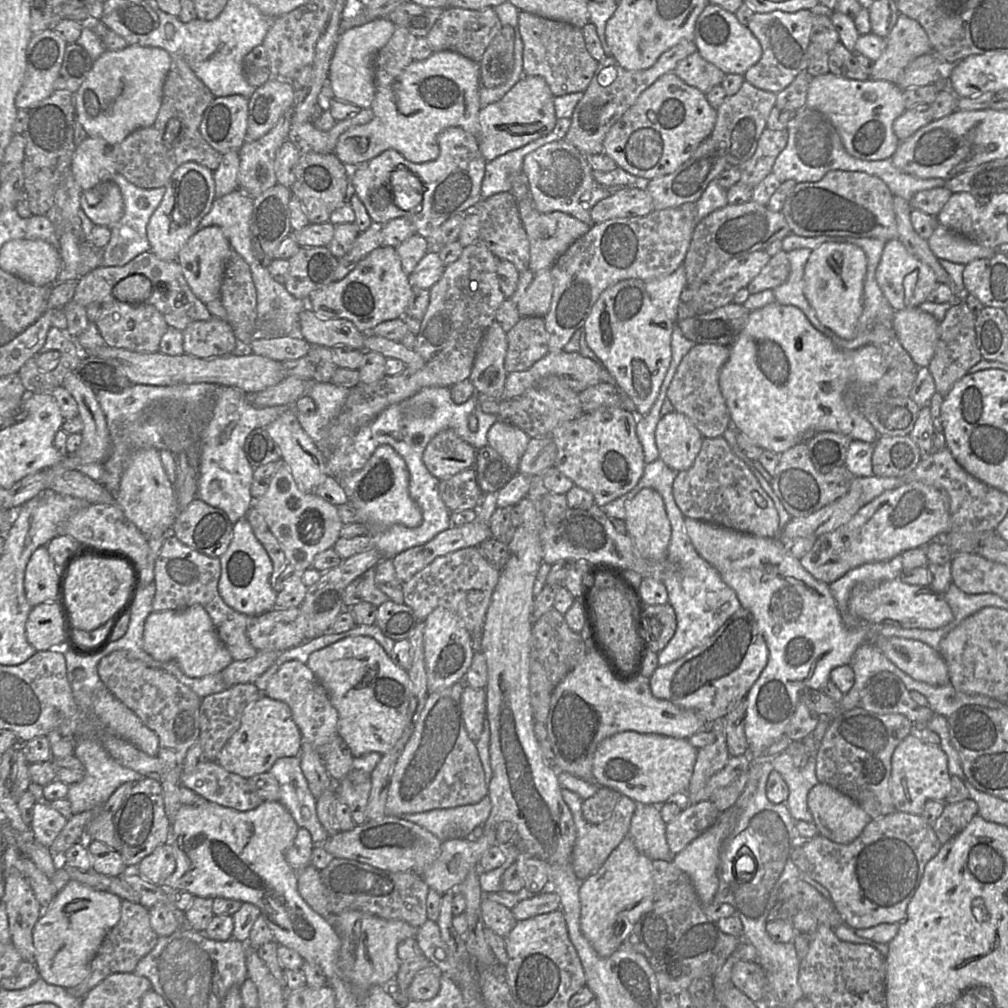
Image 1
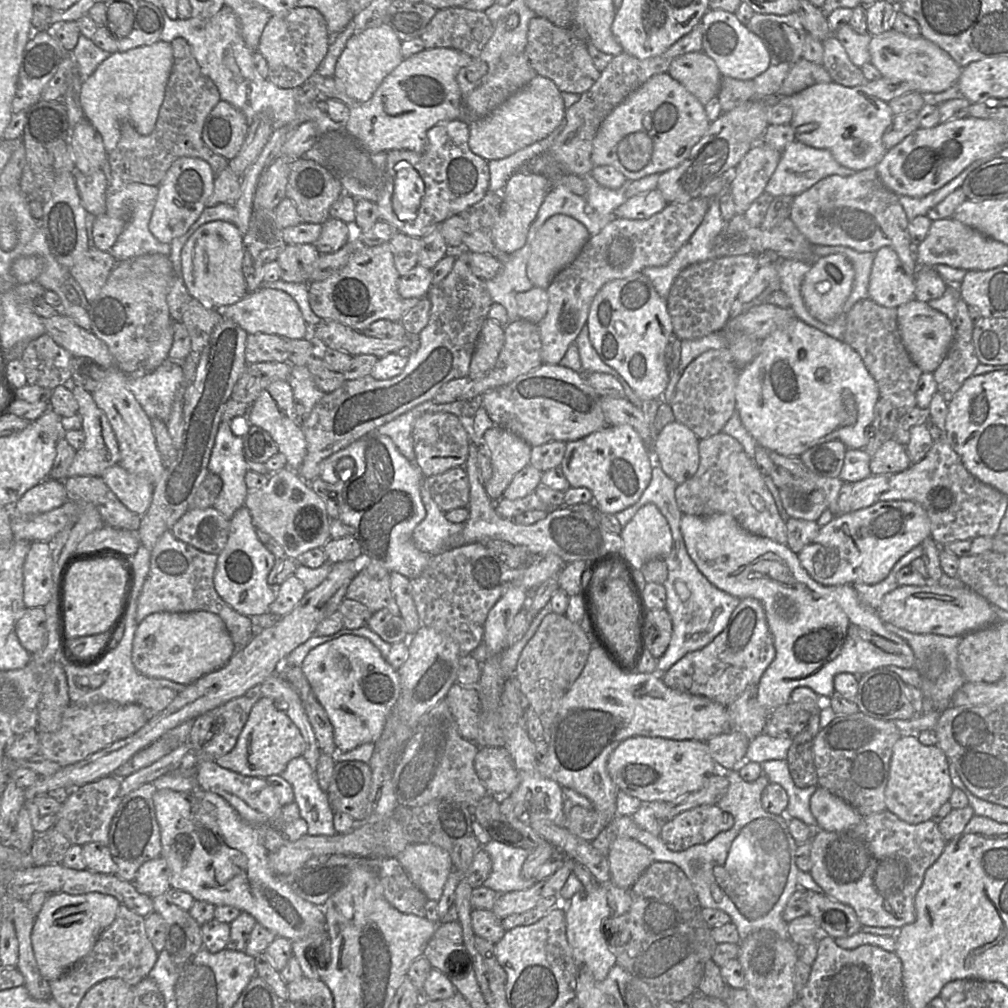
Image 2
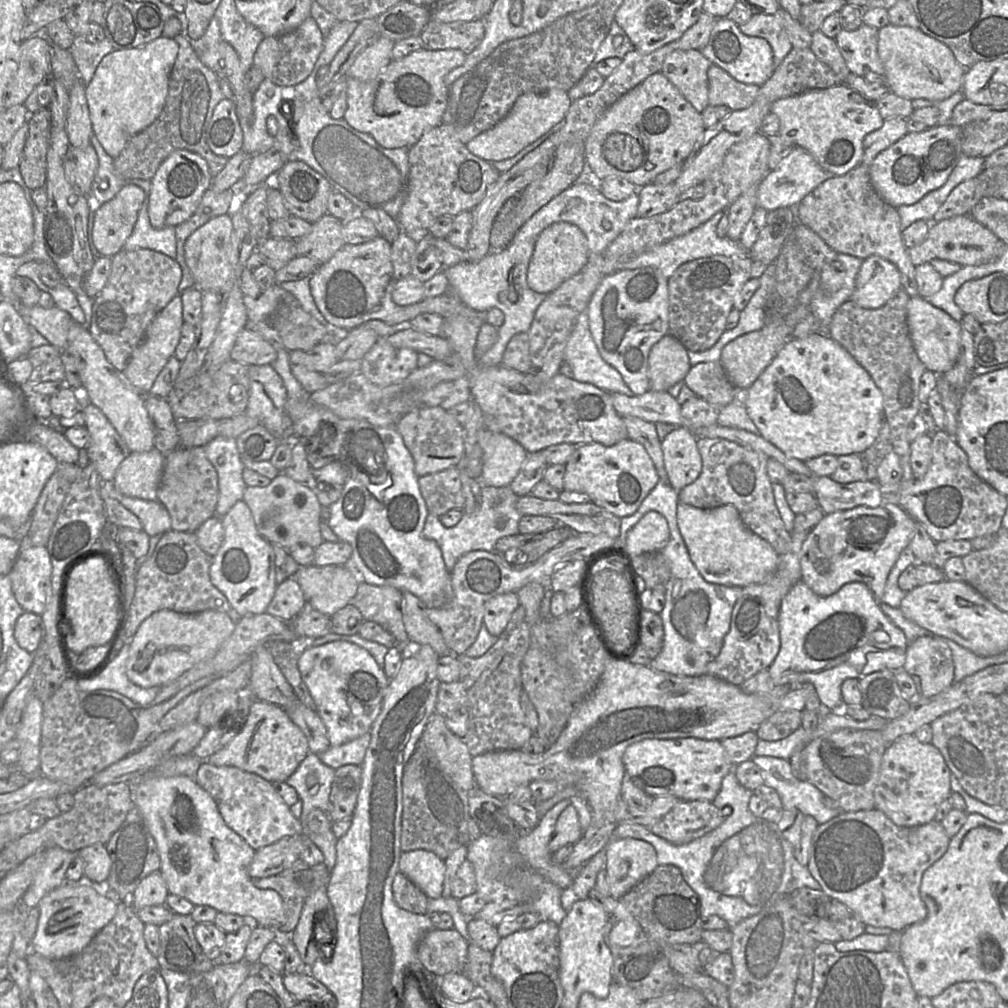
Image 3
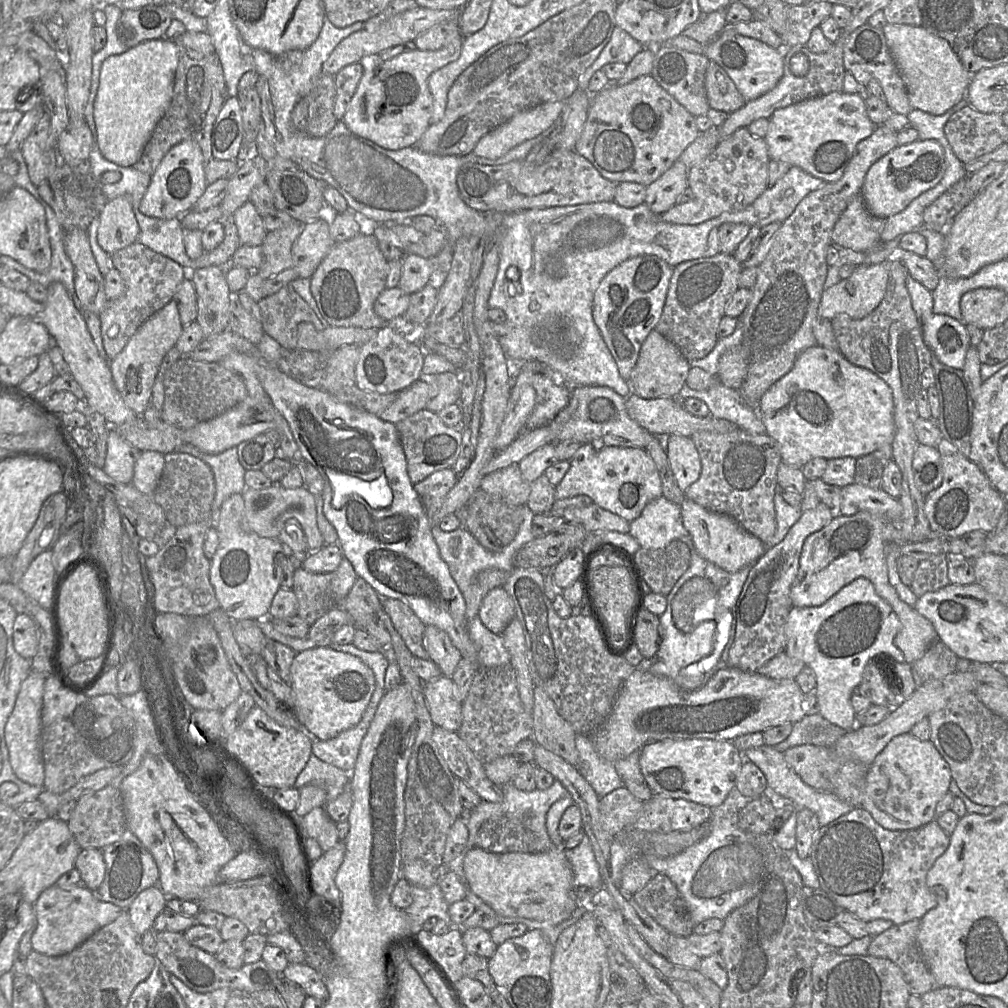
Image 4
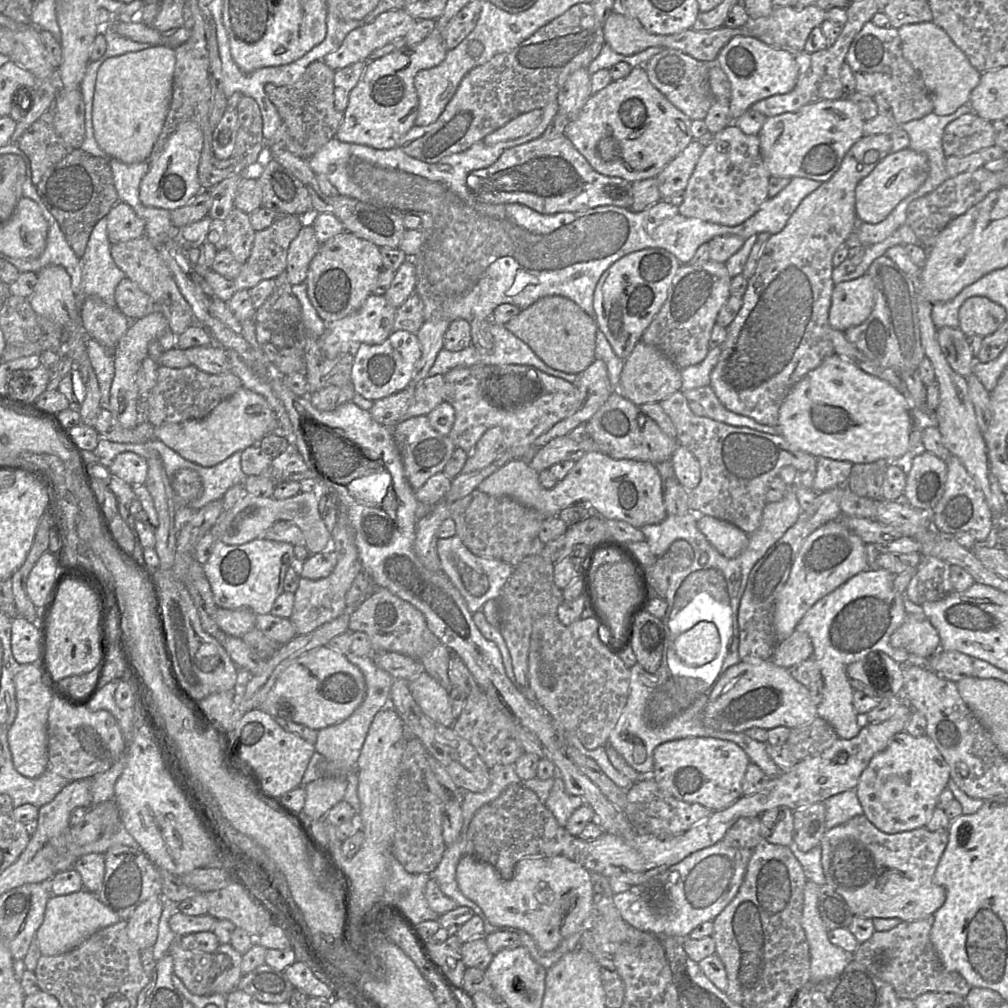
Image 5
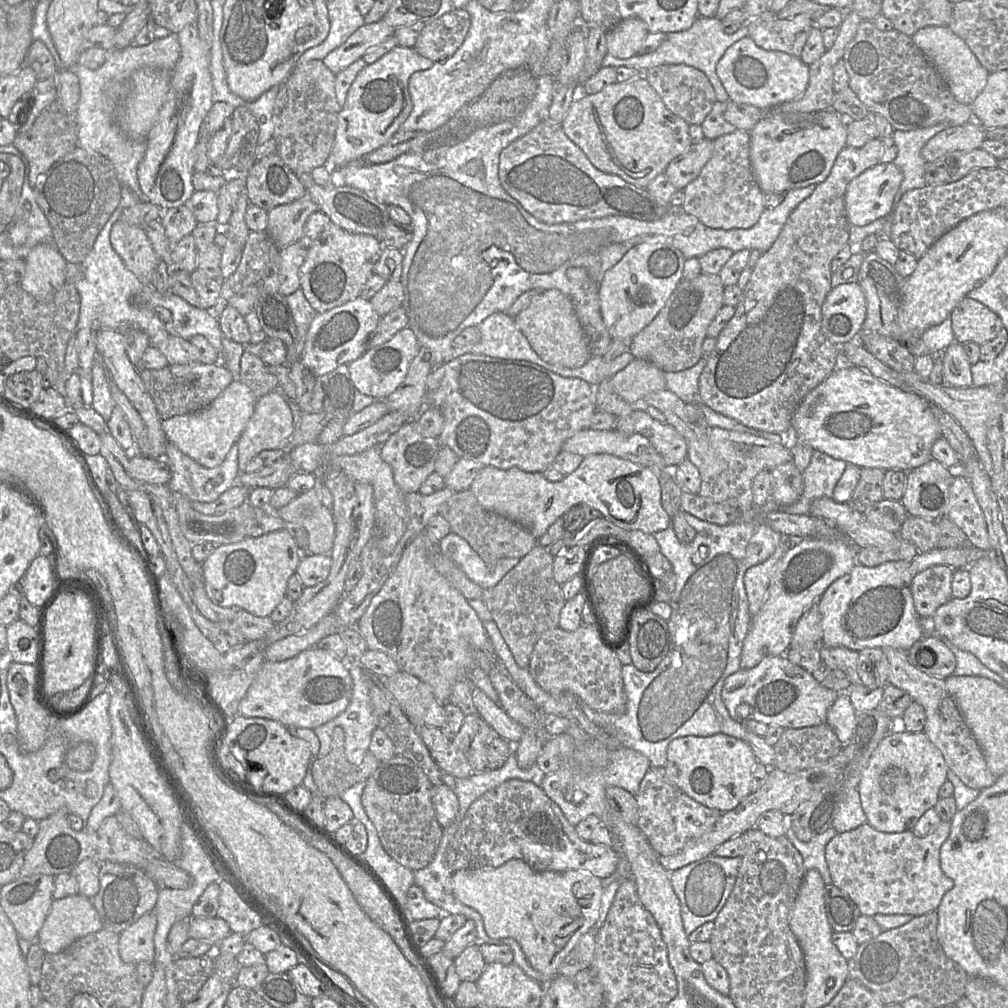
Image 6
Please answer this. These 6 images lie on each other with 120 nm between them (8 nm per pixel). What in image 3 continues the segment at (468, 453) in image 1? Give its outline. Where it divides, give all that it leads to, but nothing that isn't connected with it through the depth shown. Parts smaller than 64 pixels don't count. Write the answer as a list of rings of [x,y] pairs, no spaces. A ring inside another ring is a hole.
[[[440,406],[413,409],[399,419],[396,428],[411,453],[418,477],[457,467],[464,451],[464,429]]]

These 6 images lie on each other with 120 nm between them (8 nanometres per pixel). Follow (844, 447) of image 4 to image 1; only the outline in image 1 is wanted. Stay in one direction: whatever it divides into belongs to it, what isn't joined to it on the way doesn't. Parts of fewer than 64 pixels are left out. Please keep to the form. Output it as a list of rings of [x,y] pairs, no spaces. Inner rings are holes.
[[[775,301],[750,312],[745,327],[730,346],[729,358],[720,372],[719,385],[731,422],[737,430],[761,448],[782,454],[807,441],[813,434],[825,431],[875,443],[879,433],[864,415],[846,404],[844,391],[854,381],[874,385],[887,370],[888,365],[876,346],[868,344],[855,350],[841,349],[818,331],[799,308]]]

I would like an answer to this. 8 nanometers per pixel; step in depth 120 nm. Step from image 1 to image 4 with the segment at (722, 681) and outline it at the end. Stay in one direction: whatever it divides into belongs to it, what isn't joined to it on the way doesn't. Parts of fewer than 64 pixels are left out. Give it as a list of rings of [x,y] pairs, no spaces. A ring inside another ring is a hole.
[[[821,501],[816,508],[802,511],[800,519],[784,539],[773,547],[767,547],[751,567],[734,608],[736,632],[727,667],[755,673],[771,658],[785,651],[785,625],[793,607],[790,589],[798,572],[804,541],[828,525],[833,518],[833,511]]]

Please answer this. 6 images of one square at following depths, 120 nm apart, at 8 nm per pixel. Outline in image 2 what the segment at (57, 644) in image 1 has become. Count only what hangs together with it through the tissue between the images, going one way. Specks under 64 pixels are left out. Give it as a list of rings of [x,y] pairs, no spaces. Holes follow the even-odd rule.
[[[27,608],[18,620],[15,632],[19,642],[31,655],[40,651],[45,644],[47,613],[45,608]]]

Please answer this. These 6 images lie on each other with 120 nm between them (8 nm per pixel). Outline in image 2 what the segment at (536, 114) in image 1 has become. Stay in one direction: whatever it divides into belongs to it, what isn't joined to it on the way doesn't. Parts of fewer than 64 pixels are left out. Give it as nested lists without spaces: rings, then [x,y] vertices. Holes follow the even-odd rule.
[[[537,75],[488,115],[469,122],[470,150],[489,162],[513,153],[547,137],[564,120],[561,91],[550,79]]]

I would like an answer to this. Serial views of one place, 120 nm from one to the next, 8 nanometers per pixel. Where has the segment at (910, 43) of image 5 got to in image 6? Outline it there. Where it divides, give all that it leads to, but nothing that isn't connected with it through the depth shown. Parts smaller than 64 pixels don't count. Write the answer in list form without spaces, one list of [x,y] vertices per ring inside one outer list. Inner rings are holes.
[[[927,26],[912,36],[912,41],[934,64],[954,98],[963,104],[972,104],[985,87],[989,71],[978,61],[963,39],[948,26]]]

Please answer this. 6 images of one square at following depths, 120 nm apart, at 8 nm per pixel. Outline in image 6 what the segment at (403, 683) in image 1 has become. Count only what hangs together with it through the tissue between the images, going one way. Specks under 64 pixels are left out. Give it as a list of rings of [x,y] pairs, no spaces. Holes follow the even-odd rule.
[[[314,646],[283,661],[265,661],[241,700],[238,714],[275,720],[286,727],[315,729],[348,707],[352,688],[348,663],[331,652]]]

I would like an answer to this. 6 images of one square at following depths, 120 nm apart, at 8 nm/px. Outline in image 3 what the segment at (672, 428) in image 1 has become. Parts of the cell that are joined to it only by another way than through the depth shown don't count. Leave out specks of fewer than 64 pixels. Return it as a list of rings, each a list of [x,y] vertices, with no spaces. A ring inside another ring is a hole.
[[[676,427],[662,441],[665,469],[670,485],[680,491],[693,483],[702,470],[698,438],[686,427]]]

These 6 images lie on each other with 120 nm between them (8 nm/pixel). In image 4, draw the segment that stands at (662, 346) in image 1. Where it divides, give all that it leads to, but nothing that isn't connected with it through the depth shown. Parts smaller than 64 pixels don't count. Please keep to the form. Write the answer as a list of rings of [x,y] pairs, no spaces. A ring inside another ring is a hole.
[[[655,255],[628,259],[612,269],[600,282],[593,300],[593,319],[618,367],[628,382],[640,348],[658,323],[668,292],[673,267]]]

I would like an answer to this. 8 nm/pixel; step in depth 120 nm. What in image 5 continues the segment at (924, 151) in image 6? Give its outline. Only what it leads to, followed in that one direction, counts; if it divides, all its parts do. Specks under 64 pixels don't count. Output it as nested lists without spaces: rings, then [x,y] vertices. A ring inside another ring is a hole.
[[[974,112],[961,115],[950,122],[942,136],[946,157],[963,157],[995,145],[997,132],[993,123]]]

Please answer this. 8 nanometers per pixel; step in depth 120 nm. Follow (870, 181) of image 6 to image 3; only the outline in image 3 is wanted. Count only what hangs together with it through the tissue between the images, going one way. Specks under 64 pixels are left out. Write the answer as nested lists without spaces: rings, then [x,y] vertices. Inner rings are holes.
[[[935,125],[922,132],[908,132],[875,157],[870,165],[871,183],[877,194],[891,206],[911,205],[940,188],[961,155],[961,129],[956,125]]]

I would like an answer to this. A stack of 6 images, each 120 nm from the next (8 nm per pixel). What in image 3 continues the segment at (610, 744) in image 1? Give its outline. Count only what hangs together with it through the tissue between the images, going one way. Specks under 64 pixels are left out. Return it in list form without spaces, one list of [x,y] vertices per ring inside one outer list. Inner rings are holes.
[[[699,738],[645,739],[628,746],[622,761],[633,783],[650,796],[713,801],[723,778],[734,769],[720,740]]]

